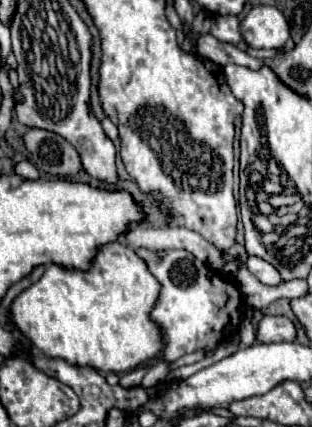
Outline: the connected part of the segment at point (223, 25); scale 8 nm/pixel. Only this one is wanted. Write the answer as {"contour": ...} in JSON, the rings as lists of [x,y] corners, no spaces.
{"contour":[[[217,16],[213,18],[211,34],[221,42],[241,42],[241,20],[237,16]]]}

